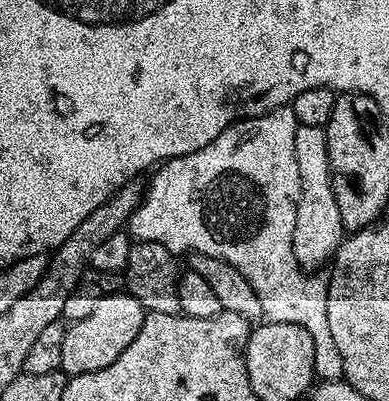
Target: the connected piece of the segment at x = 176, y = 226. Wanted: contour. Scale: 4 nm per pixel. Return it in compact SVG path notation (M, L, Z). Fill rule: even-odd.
M291 105L279 106L268 114L233 122L217 138L210 140L206 148L198 148L198 152L171 158L151 175L153 178L148 186L146 182L146 193L141 197L140 207L128 217L126 230L135 241L160 244L174 255L205 254L238 268L238 272L246 276L250 288L254 288L267 321L298 324L310 332L310 340L314 340L316 378L335 382L343 379L344 369L326 320L328 283L324 280L308 282L309 275L294 256L294 222L298 220L300 199L298 160L294 160L297 125Z

